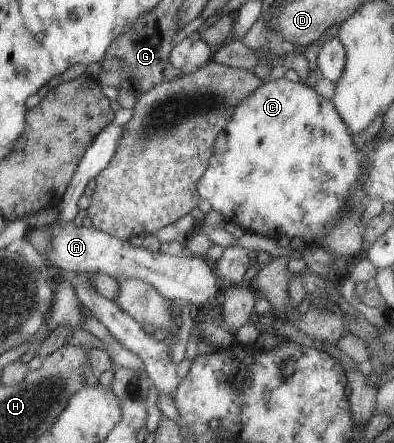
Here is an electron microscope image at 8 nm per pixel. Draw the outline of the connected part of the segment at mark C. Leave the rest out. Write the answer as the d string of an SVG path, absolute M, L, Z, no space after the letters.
M272 79L260 84L250 95L247 95L235 108L232 109L232 115L227 124L219 131L215 137L212 146L212 155L208 160L207 168L200 176L196 184L196 193L200 200L210 204L212 210L223 215L226 222L231 222L240 226L244 231L263 235L267 238L279 240L281 237L301 237L303 243L317 245L320 237L330 230L335 222L338 222L338 212L344 206L348 192L358 183L360 175L360 159L357 159L359 151L353 146L351 135L344 127L343 121L335 112L329 99L319 96L311 86L304 82L298 81L293 83L287 79Z

